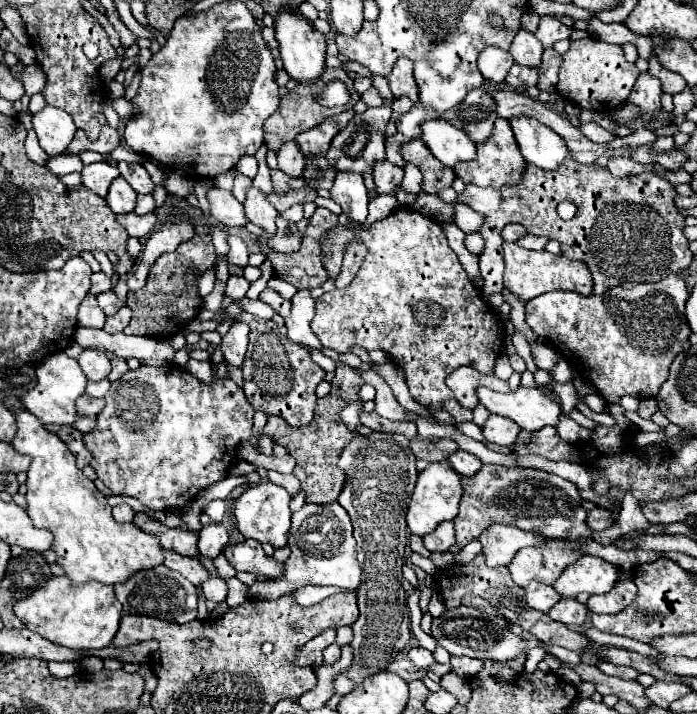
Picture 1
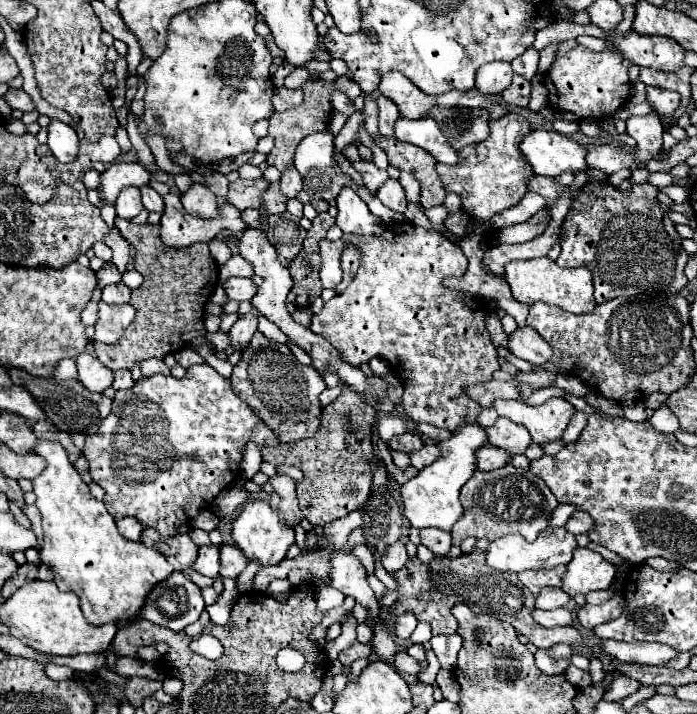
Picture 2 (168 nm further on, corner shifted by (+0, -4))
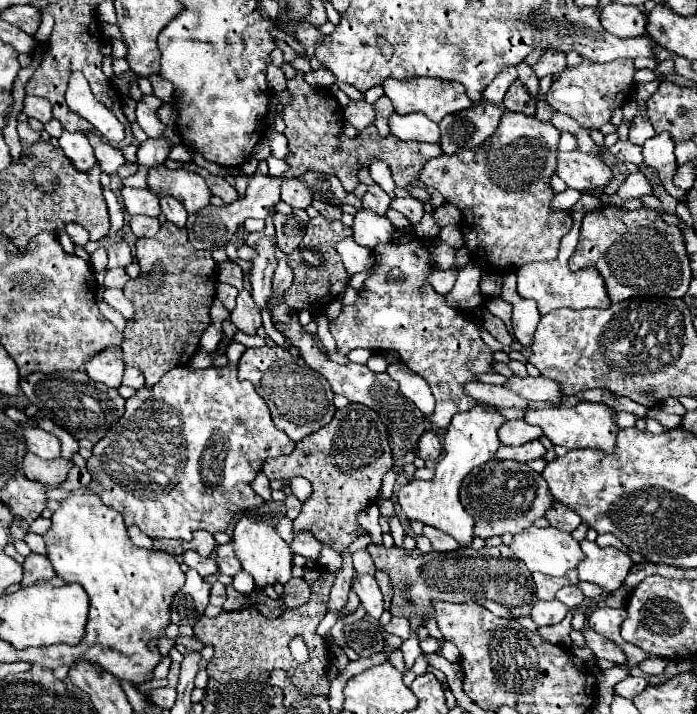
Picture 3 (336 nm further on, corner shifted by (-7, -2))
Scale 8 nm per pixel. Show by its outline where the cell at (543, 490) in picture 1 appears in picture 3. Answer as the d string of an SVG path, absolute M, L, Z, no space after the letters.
M489 460L481 468L469 472L461 484L461 504L473 516L473 532L479 538L519 534L533 526L537 518L543 518L553 502L555 500L541 474L533 472L527 464L521 462Z

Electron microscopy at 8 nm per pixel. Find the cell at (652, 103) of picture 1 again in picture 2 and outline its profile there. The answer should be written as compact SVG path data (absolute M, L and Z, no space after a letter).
M648 114L642 118L628 118L628 136L636 140L634 150L634 162L642 164L648 160L654 160L662 154L662 124L658 116Z

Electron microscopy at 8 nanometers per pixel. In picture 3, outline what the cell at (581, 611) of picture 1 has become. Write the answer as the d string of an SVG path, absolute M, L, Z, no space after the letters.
M549 600L549 602L535 602L533 610L531 610L531 618L535 620L537 626L551 626L557 624L565 618L567 614L567 606L559 600Z

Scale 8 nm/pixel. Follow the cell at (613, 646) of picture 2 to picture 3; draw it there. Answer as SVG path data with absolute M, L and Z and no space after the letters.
M583 630L587 648L593 650L595 658L607 658L615 664L623 664L625 662L625 652L621 652L621 648L617 648L617 644L613 644L609 638L597 634L595 630Z

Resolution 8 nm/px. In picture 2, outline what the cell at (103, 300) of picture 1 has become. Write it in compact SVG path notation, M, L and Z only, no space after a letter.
M118 282L114 286L104 286L102 300L106 304L126 304L130 302L130 288L124 282Z

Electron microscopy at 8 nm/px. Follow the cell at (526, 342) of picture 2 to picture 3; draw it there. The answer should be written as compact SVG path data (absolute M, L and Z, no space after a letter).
M507 272L503 276L503 294L501 298L511 302L513 304L513 332L515 332L515 338L521 342L521 346L529 348L533 344L533 336L535 336L535 330L537 330L537 324L539 324L539 310L537 310L537 304L533 304L533 300L525 300L517 294L515 290L515 272Z

